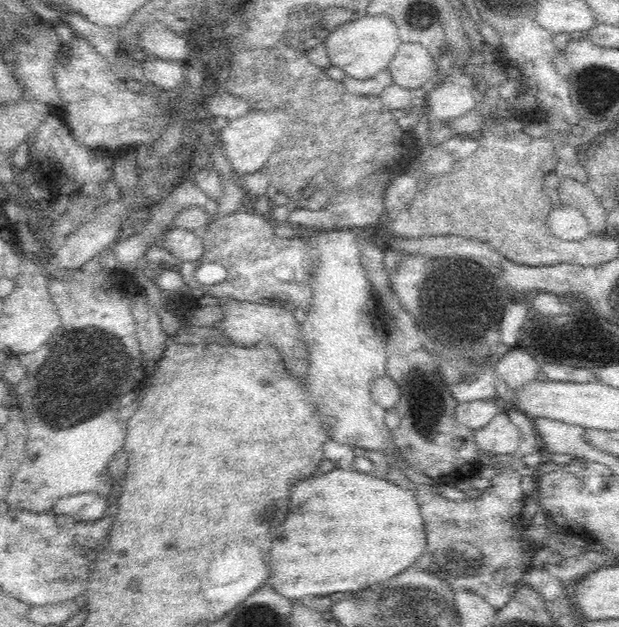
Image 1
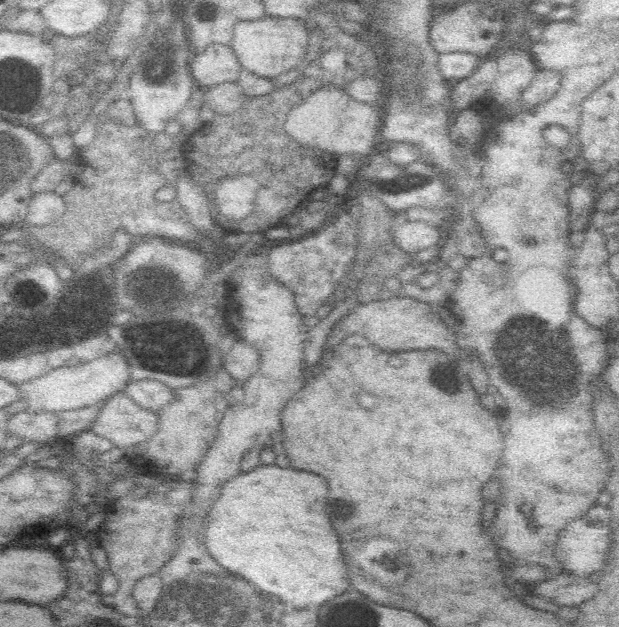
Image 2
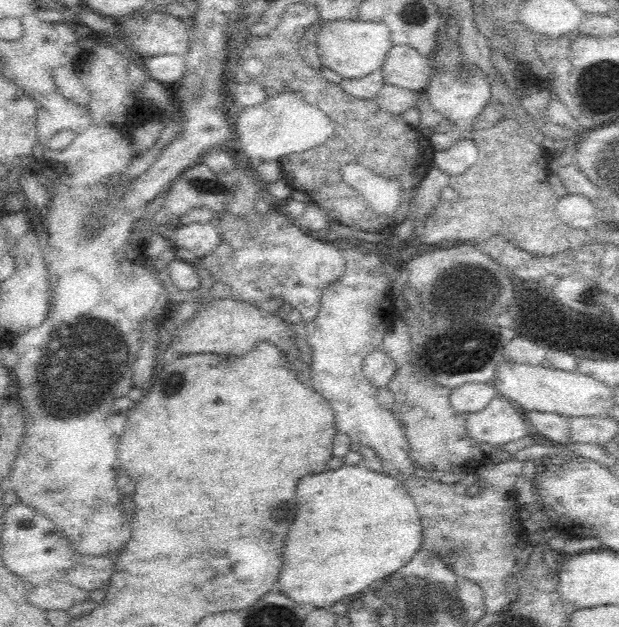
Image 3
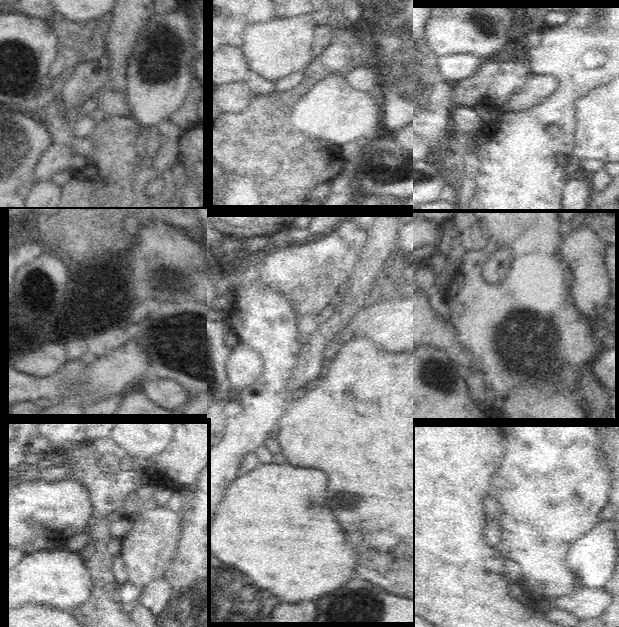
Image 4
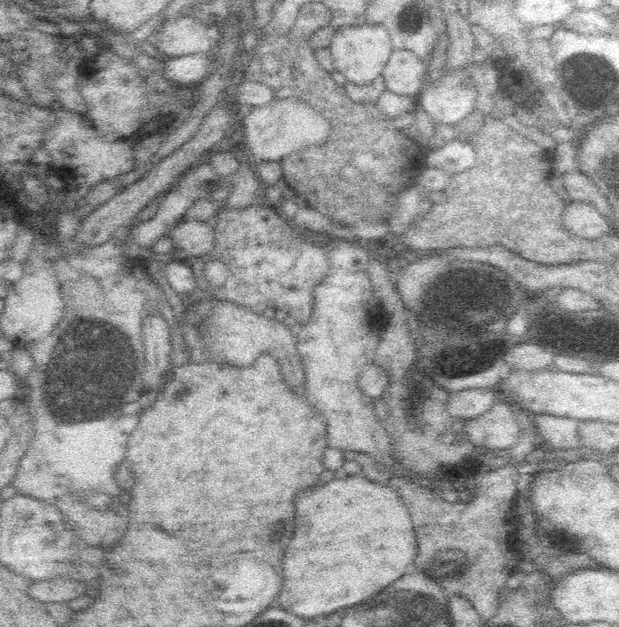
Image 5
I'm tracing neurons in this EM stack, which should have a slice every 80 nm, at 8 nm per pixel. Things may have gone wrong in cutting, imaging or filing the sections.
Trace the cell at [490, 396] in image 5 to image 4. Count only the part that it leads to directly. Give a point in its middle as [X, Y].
[169, 394]

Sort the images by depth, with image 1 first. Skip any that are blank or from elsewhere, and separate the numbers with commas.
1, 5, 3, 2, 4

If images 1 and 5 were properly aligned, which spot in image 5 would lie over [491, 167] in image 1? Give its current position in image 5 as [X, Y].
[497, 172]

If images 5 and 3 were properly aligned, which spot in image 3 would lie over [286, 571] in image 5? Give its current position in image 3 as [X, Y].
[292, 557]

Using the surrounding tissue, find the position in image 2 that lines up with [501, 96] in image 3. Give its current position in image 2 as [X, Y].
[117, 96]

